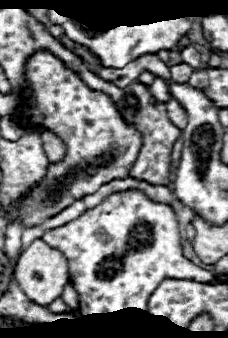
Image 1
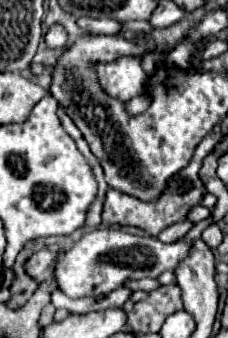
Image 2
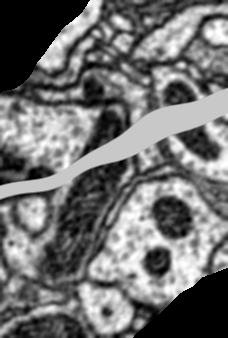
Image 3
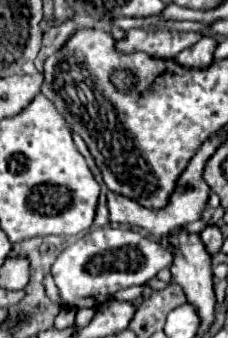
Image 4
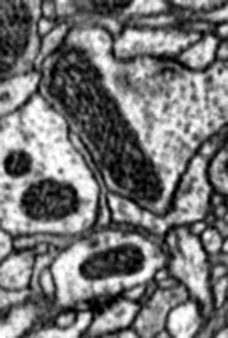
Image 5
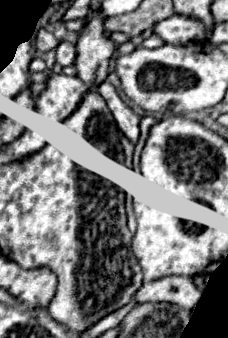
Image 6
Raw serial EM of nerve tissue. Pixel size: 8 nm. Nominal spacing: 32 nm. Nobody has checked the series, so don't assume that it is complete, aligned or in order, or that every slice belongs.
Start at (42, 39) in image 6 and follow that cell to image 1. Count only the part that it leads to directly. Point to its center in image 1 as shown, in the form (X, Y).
(192, 56)

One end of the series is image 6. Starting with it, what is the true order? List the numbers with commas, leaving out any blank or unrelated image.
6, 5, 4, 3, 2, 1

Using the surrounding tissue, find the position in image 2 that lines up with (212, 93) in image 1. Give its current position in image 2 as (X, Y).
(191, 266)

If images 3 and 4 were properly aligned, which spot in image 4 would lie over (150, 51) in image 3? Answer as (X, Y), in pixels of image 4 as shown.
(193, 256)

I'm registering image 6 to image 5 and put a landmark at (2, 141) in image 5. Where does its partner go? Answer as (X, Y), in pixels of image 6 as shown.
(197, 251)

